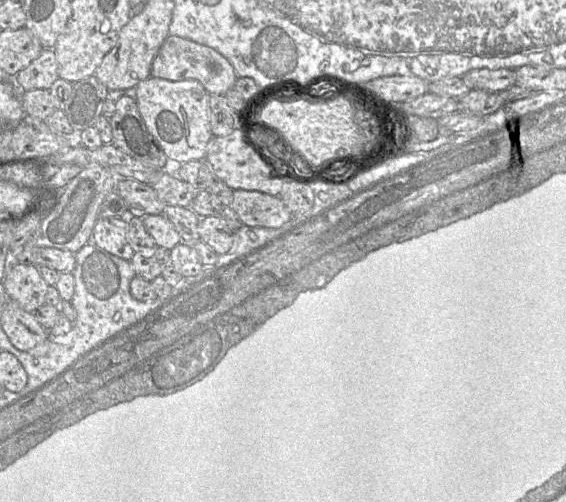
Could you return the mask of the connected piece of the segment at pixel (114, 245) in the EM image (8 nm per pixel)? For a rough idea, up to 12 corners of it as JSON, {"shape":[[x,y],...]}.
{"shape":[[98,218],[91,240],[126,261],[135,253],[120,218]]}

